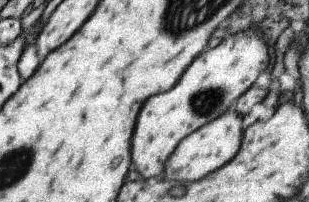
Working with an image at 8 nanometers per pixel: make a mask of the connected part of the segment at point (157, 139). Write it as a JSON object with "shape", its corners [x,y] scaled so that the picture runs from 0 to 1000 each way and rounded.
{"shape":[[[835,139],[767,168],[738,149],[728,193],[702,228],[634,272],[560,441],[463,510],[424,668],[424,797],[443,856],[469,886],[531,856],[531,807],[570,718],[608,658],[754,530],[764,490],[858,342],[864,292],[858,203]]]}

